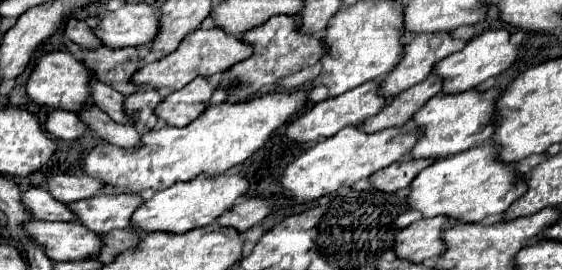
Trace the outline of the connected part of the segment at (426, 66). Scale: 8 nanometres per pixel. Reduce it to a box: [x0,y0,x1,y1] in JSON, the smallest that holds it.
[379,33,465,97]

